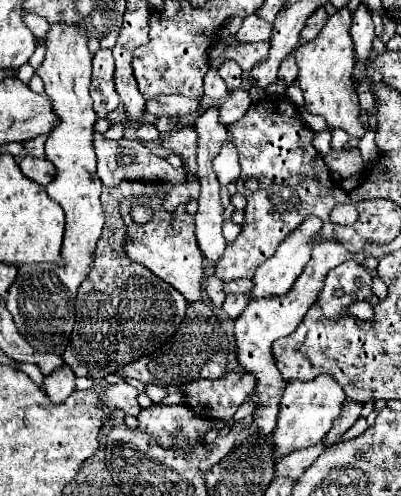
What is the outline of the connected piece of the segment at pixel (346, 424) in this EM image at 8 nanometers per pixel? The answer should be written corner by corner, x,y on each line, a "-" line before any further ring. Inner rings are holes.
345,402
339,418
335,420
335,424
333,424
333,428
329,430
329,434
325,436
327,440
325,440
323,444
327,444
327,448
335,446
337,440
341,440
343,432
347,432
347,430
357,422
357,418
361,416
361,410
363,410
363,406
361,406
359,402

